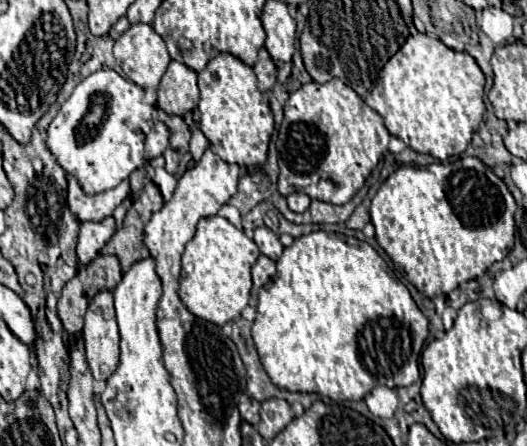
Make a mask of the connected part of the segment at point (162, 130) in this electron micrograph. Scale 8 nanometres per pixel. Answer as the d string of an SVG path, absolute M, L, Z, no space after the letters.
M157 121L157 123L153 125L151 133L149 133L147 139L145 139L145 159L147 159L147 161L153 159L153 157L159 157L159 155L167 149L167 145L169 145L169 135L171 135L171 131L169 131L169 127L167 127L165 123Z

